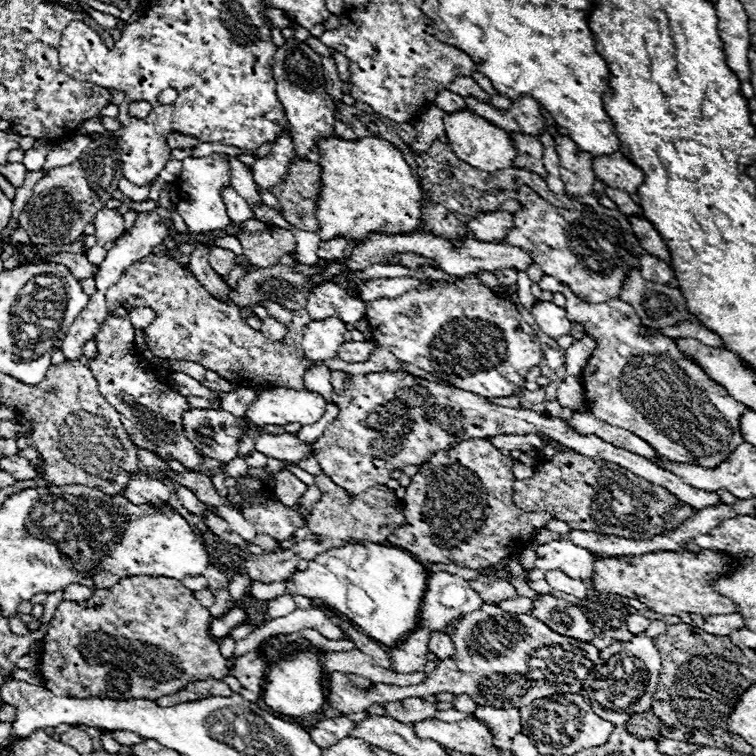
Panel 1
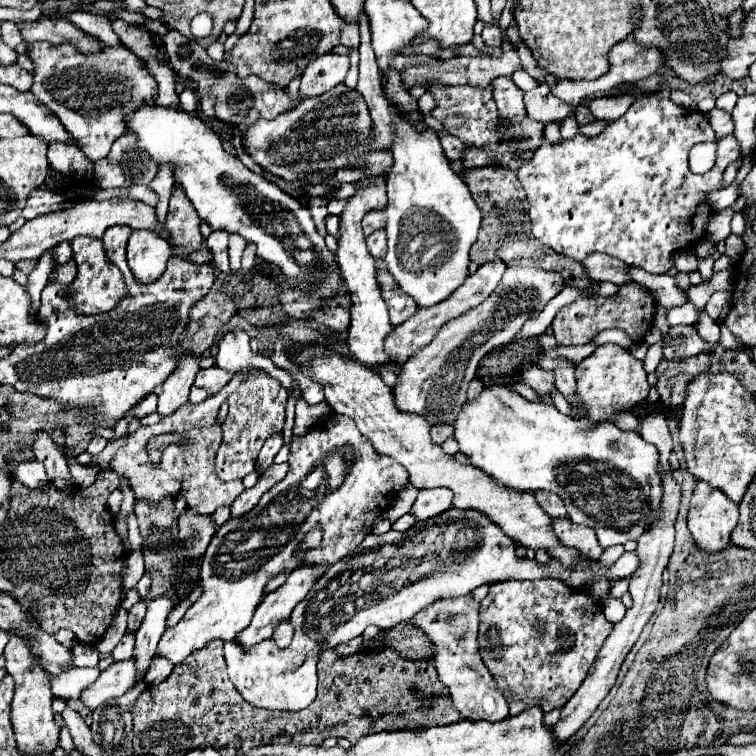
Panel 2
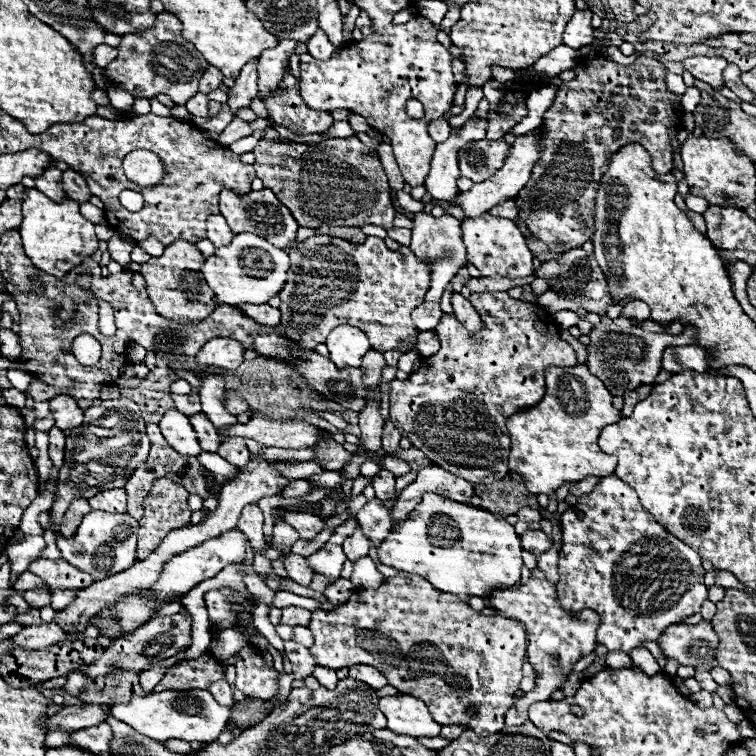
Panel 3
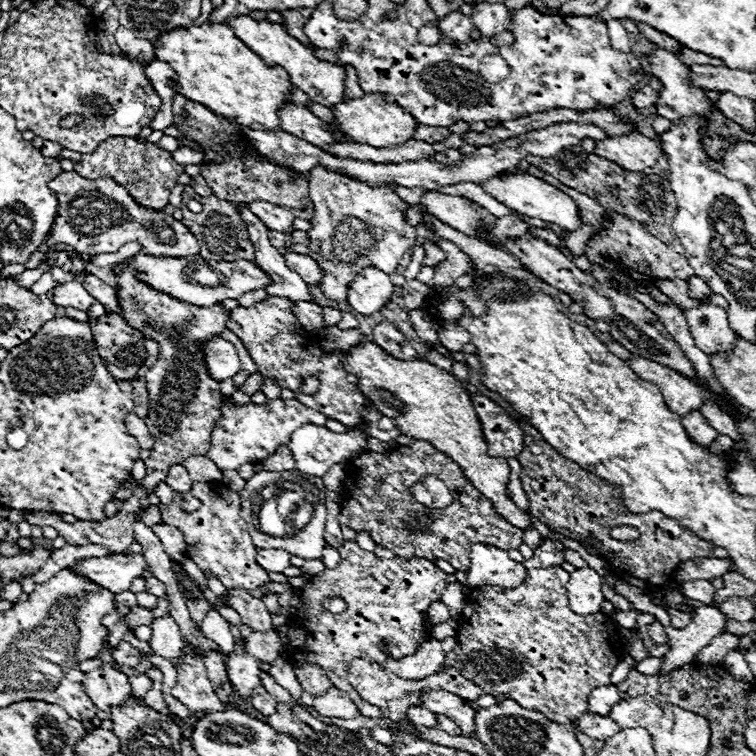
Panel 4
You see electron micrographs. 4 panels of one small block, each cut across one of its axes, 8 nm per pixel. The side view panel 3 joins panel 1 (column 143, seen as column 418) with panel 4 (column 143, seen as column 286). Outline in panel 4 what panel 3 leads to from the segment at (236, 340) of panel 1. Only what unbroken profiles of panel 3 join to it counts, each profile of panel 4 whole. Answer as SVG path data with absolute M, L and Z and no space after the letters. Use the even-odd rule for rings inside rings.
M128 266L122 268L122 272L116 276L116 282L116 296L122 308L120 316L128 326L142 332L144 338L152 338L158 344L160 354L160 360L152 368L154 380L148 382L148 396L150 408L162 422L152 424L150 432L156 438L156 448L170 452L152 452L150 458L144 460L146 478L142 480L142 486L154 490L160 482L164 482L170 466L180 464L190 456L206 456L210 450L212 428L222 416L220 404L226 400L226 396L220 392L220 382L208 374L202 344L226 328L230 312L226 312L222 304L200 308L196 304L184 304L164 292L152 290L144 280L138 280L134 270Z

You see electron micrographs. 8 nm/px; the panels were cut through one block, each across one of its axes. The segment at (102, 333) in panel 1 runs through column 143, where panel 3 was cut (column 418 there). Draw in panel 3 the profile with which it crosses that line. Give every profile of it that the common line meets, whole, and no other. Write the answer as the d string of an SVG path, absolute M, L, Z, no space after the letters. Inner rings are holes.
M474 292L472 304L486 322L486 334L470 334L456 316L442 314L440 324L436 326L440 350L434 356L424 356L420 368L406 380L392 380L390 418L396 418L398 422L394 424L400 428L402 436L410 438L412 446L420 448L426 458L440 464L440 468L456 472L456 476L464 476L474 484L492 484L508 474L510 436L504 428L508 412L526 408L544 396L544 368L552 364L576 366L578 360L572 346L560 338L558 324L538 304L514 300L508 292Z

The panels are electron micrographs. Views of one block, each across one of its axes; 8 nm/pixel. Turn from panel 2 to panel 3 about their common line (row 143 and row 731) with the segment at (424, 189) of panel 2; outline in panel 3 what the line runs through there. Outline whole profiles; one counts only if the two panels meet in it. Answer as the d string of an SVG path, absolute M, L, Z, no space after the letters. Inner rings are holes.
M396 694L380 698L378 708L388 718L388 728L396 734L408 734L414 738L420 736L438 736L440 724L436 724L426 708L426 704L408 694Z

